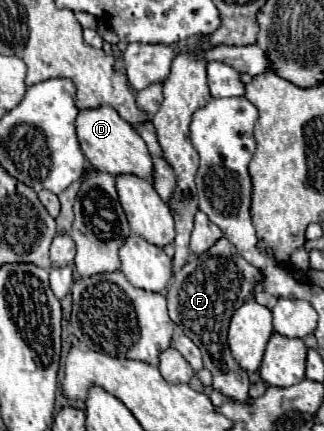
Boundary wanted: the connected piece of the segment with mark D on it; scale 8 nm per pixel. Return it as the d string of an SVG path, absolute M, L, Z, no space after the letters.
M98 106L82 110L76 118L76 134L84 156L96 170L110 172L112 176L136 174L142 178L152 178L152 160L146 142L126 120L118 116L118 112L114 112L114 108Z

